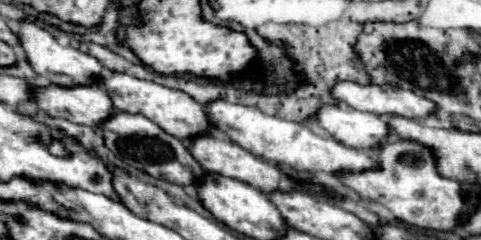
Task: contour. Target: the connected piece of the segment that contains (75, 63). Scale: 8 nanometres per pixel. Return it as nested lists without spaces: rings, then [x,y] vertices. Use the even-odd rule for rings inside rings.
[[[19,23],[19,41],[21,47],[25,49],[31,67],[35,69],[35,73],[53,85],[91,85],[97,83],[97,77],[103,77],[105,67],[95,59],[89,57],[87,53],[81,53],[79,49],[73,47],[61,47],[51,33],[47,33],[45,29],[37,27],[35,23]]]

